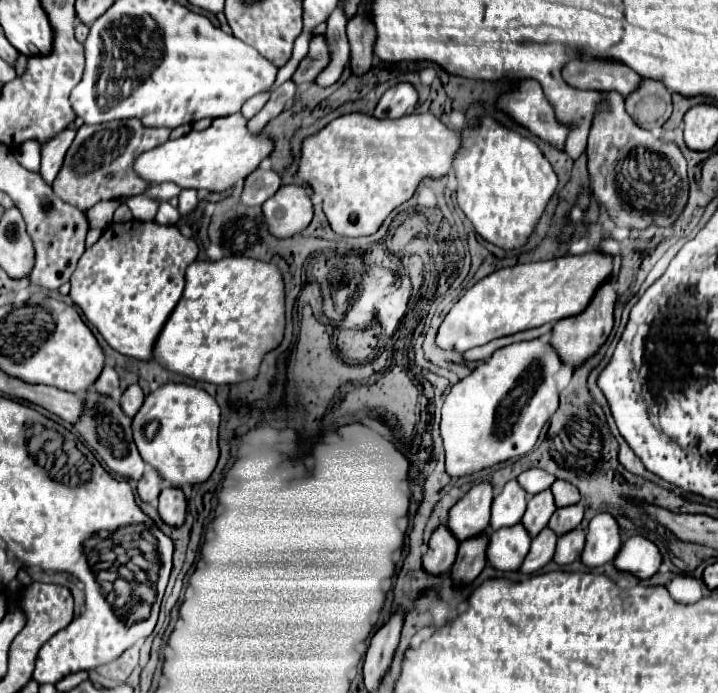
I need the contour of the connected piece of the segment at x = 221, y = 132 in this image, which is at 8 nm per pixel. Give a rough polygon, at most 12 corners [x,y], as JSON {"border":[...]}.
{"border":[[241,112],[135,158],[147,184],[223,192],[273,144]]}

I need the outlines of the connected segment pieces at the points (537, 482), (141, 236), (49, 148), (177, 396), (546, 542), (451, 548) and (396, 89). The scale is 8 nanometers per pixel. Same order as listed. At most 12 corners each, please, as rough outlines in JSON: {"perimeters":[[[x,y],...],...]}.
{"perimeters":[[[529,468],[517,482],[529,496],[549,488],[553,474]],[[111,222],[71,300],[107,344],[149,360],[197,244]],[[67,128],[41,146],[41,176],[51,184],[75,138]],[[165,384],[133,418],[141,458],[175,486],[219,458],[219,406]],[[543,528],[531,542],[521,572],[537,572],[555,554],[557,534]],[[439,524],[423,556],[427,572],[441,574],[455,562],[457,542]],[[411,82],[391,86],[373,116],[399,118],[415,108],[419,92]]]}

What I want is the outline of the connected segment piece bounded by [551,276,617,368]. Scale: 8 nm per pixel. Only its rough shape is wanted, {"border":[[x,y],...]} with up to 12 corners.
{"border":[[617,276],[587,308],[553,326],[553,346],[573,368],[593,356],[613,328]]}

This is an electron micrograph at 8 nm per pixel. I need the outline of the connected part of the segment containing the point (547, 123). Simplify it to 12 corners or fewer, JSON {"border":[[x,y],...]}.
{"border":[[521,80],[497,106],[541,140],[563,148],[557,122],[537,80]]}

